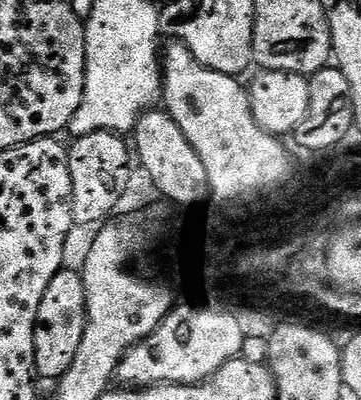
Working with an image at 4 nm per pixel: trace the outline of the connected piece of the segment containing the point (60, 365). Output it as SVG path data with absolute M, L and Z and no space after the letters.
M62 270L51 278L51 286L47 286L47 294L43 294L43 302L39 302L39 314L37 315L37 325L33 333L35 334L35 372L38 377L41 376L50 382L56 382L61 379L63 374L67 374L71 362L75 362L75 353L79 351L79 342L83 342L83 334L87 330L87 294L83 286L83 278L80 271Z

